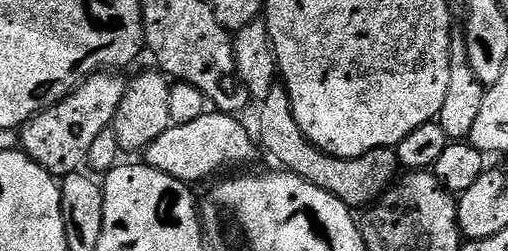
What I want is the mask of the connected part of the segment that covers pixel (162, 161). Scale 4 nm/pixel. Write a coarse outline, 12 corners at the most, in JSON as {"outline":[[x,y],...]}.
{"outline":[[228,112],[171,124],[145,163],[191,186],[260,155]]}

